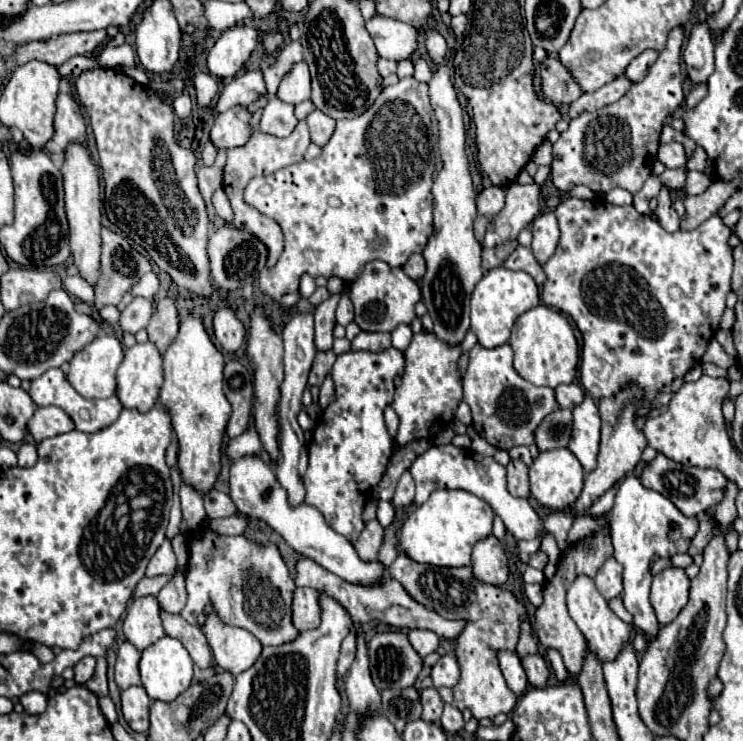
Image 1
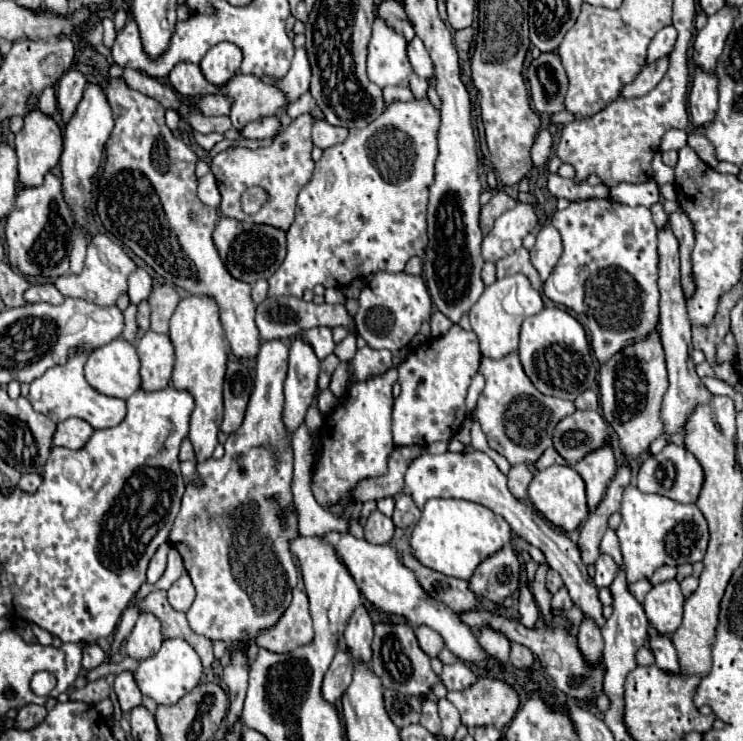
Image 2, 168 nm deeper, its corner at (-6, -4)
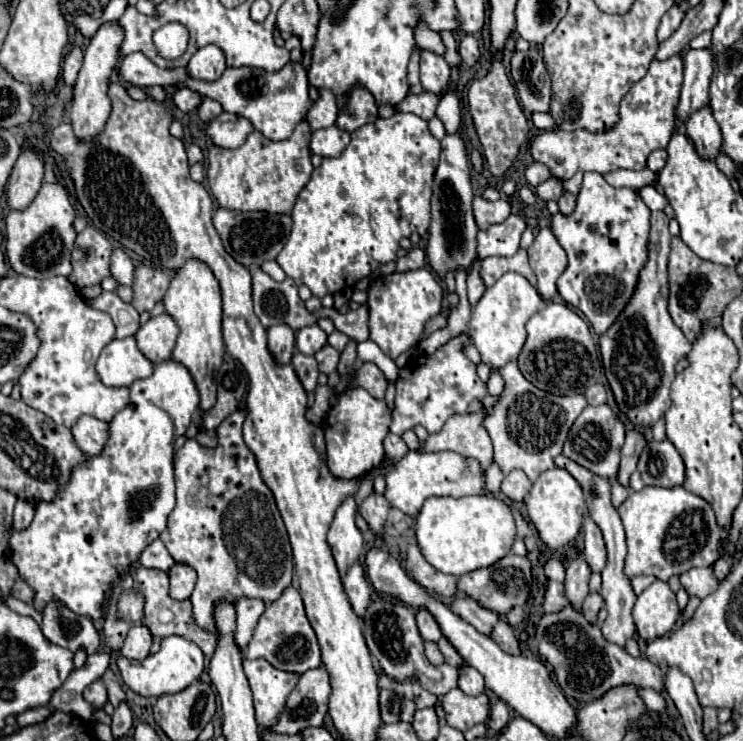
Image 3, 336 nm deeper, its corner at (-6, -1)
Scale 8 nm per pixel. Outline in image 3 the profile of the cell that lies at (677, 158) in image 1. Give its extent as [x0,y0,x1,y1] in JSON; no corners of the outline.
[647,150,667,172]

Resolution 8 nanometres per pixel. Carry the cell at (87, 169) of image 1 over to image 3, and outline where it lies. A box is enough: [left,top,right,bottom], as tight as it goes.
[71,20,123,140]

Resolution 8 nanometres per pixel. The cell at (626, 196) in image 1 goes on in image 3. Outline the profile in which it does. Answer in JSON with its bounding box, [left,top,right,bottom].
[639,186,667,212]

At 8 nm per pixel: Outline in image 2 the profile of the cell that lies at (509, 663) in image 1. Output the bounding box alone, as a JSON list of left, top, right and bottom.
[479,629,511,665]

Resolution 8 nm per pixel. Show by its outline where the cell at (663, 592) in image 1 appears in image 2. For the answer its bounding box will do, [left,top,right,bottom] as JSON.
[643,579,685,635]

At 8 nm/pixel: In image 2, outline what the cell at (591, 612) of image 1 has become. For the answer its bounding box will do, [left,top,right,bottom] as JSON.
[405,451,605,627]

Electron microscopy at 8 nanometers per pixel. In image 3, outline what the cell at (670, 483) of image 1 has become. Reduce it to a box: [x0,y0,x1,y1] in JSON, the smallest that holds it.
[629,440,685,490]

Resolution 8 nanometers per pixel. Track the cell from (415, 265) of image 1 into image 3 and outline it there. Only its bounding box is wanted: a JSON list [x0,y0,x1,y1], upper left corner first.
[397,248,425,272]

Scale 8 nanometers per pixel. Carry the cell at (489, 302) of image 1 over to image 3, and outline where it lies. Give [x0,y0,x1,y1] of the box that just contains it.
[469,274,543,368]

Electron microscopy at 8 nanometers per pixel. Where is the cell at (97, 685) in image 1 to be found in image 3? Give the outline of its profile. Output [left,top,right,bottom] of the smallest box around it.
[83,680,107,710]

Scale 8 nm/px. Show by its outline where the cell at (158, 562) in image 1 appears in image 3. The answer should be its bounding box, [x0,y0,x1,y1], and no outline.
[139,538,175,570]

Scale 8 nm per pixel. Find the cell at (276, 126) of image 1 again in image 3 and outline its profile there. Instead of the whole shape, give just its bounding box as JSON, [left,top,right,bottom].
[203,112,253,148]

